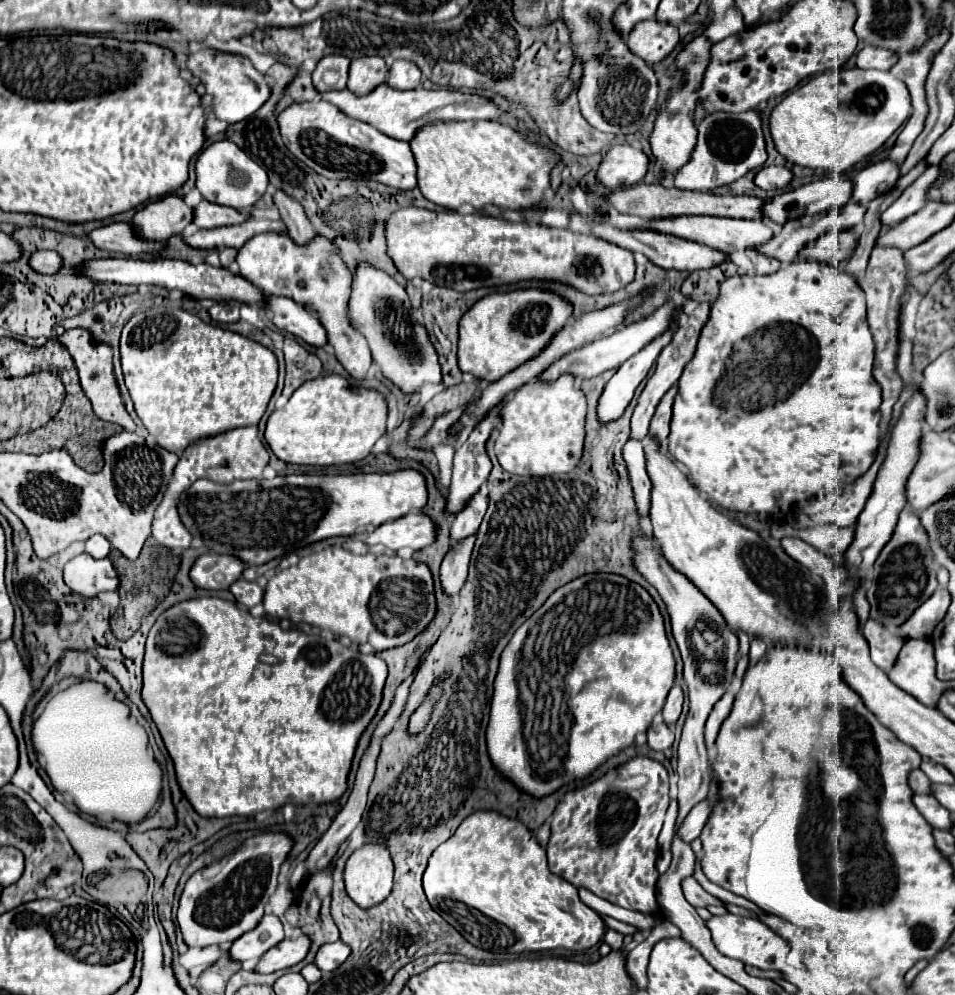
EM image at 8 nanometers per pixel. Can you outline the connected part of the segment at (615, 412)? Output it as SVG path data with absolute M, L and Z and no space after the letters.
M681 315L677 319L677 323L665 335L657 337L645 349L641 349L637 355L633 355L629 361L625 361L625 365L621 365L617 369L617 373L607 381L603 393L601 393L599 401L597 401L597 419L599 419L601 425L605 425L609 421L615 421L627 409L629 401L633 399L635 389L645 379L647 371L655 363L655 359L661 353L661 349L671 341L673 329L679 325L679 321L683 317L685 315Z

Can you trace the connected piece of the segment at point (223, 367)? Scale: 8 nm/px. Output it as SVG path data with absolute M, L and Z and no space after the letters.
M153 307L133 315L123 327L119 353L125 385L137 417L163 449L177 455L181 455L193 441L215 437L235 427L257 425L277 387L277 359L267 347L239 333L203 323L199 317L183 309Z

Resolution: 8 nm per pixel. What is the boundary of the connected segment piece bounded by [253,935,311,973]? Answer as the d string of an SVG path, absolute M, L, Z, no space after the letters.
M301 935L299 939L283 939L279 945L269 949L269 953L265 953L257 961L253 971L255 973L275 973L279 969L293 967L305 959L305 955L309 951L309 943L311 941L305 935Z

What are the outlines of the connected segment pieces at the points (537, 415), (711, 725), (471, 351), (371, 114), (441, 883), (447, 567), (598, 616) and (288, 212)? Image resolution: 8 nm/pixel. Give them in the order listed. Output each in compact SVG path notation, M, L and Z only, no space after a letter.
M563 373L555 381L531 381L515 391L515 395L501 407L501 429L495 441L495 455L499 465L515 475L553 475L571 471L583 453L583 437L585 437L585 413L587 403L583 391L575 385L575 377Z
M727 691L727 693L721 697L721 701L715 703L715 707L713 707L713 711L711 711L709 719L707 719L707 725L705 725L705 741L707 741L709 749L715 749L713 745L715 745L715 739L717 739L719 727L721 727L721 723L729 717L729 713L731 713L731 705L733 705L733 699L735 699L735 695L733 695L731 691Z
M527 287L479 299L459 323L459 369L477 379L497 381L535 357L573 315L573 305L549 289Z
M387 83L379 85L375 91L371 91L365 97L355 97L351 91L329 91L323 93L321 99L337 105L341 111L345 111L349 117L359 119L363 123L373 125L381 133L399 139L399 141L411 141L419 129L433 123L449 123L449 121L475 121L475 119L503 119L505 111L501 111L491 99L479 95L479 93L463 93L463 91L449 91L449 89L435 89L427 91L423 87L417 87L413 91L397 91L391 89Z
M497 811L471 813L457 831L433 851L423 875L423 889L431 907L471 945L495 953L501 953L503 941L507 953L553 949L585 951L599 943L607 931L603 919L579 899L577 887L549 871L545 849L535 835L521 821L501 817Z
M467 537L465 541L459 541L457 545L453 545L453 549L449 549L449 553L445 555L443 563L441 563L441 589L449 595L455 597L461 591L461 585L465 583L467 577L467 567L469 567L469 559L471 559L471 551L473 551L473 541L475 537Z
M591 573L573 579L571 583L559 587L539 611L535 611L513 635L509 645L505 647L501 655L501 665L499 673L495 679L495 693L491 699L491 717L489 717L489 727L487 727L487 747L489 747L489 757L493 765L507 777L511 779L519 789L525 789L531 795L543 797L547 793L553 793L561 785L573 781L573 779L583 779L595 767L599 767L605 759L611 755L619 753L621 749L633 745L635 735L641 731L647 731L653 717L663 709L665 697L675 681L675 659L673 651L669 647L667 635L665 635L665 625L663 617L651 599L651 595L637 583L631 583L629 579L621 575L609 575L609 573Z
M275 191L273 201L281 213L283 223L287 225L287 233L289 237L297 243L297 245L307 245L307 241L313 241L315 237L315 229L313 225L307 221L303 207L291 199L289 195L285 195L283 191Z

